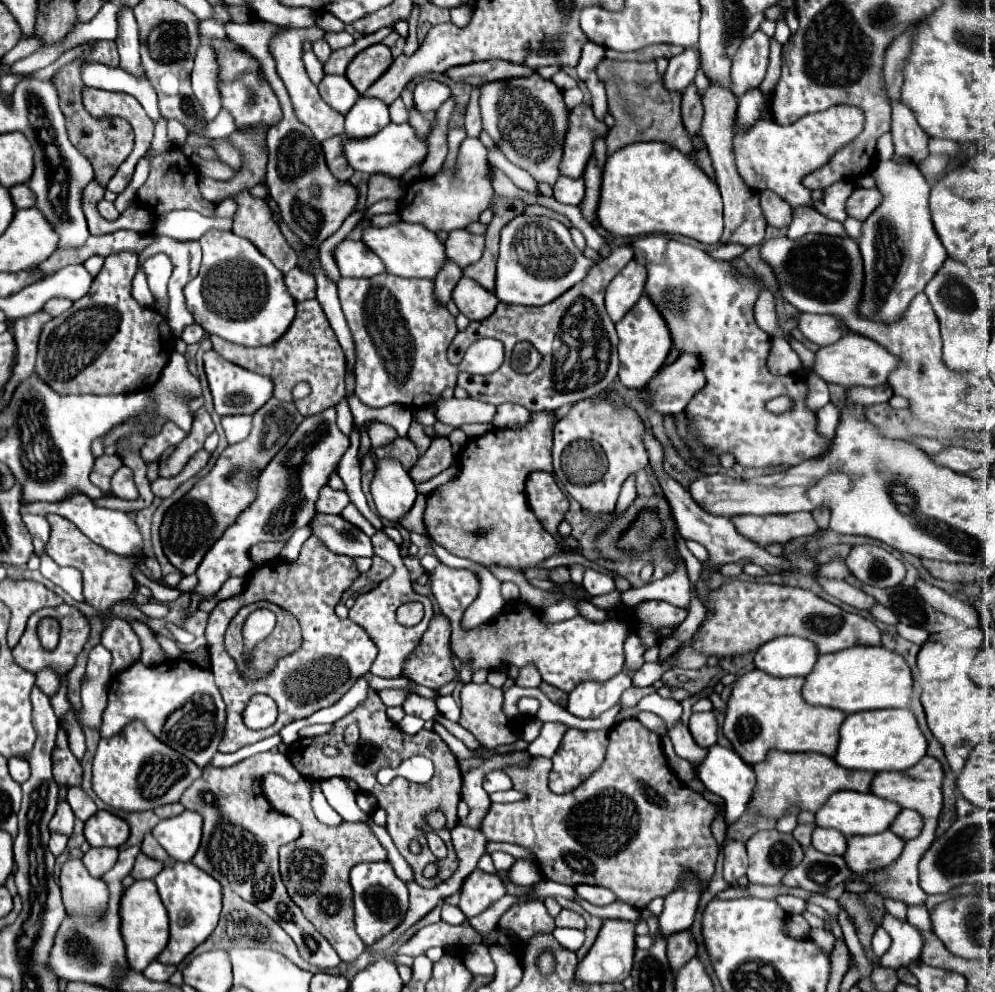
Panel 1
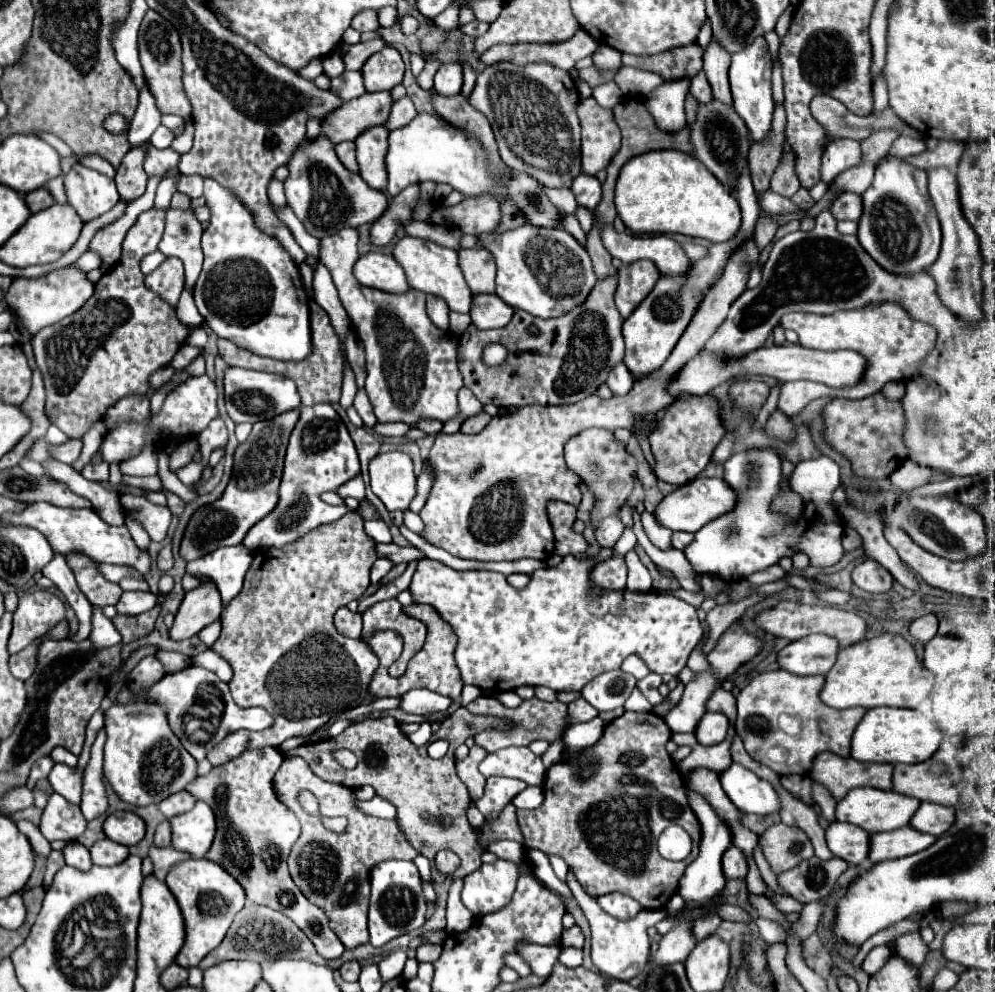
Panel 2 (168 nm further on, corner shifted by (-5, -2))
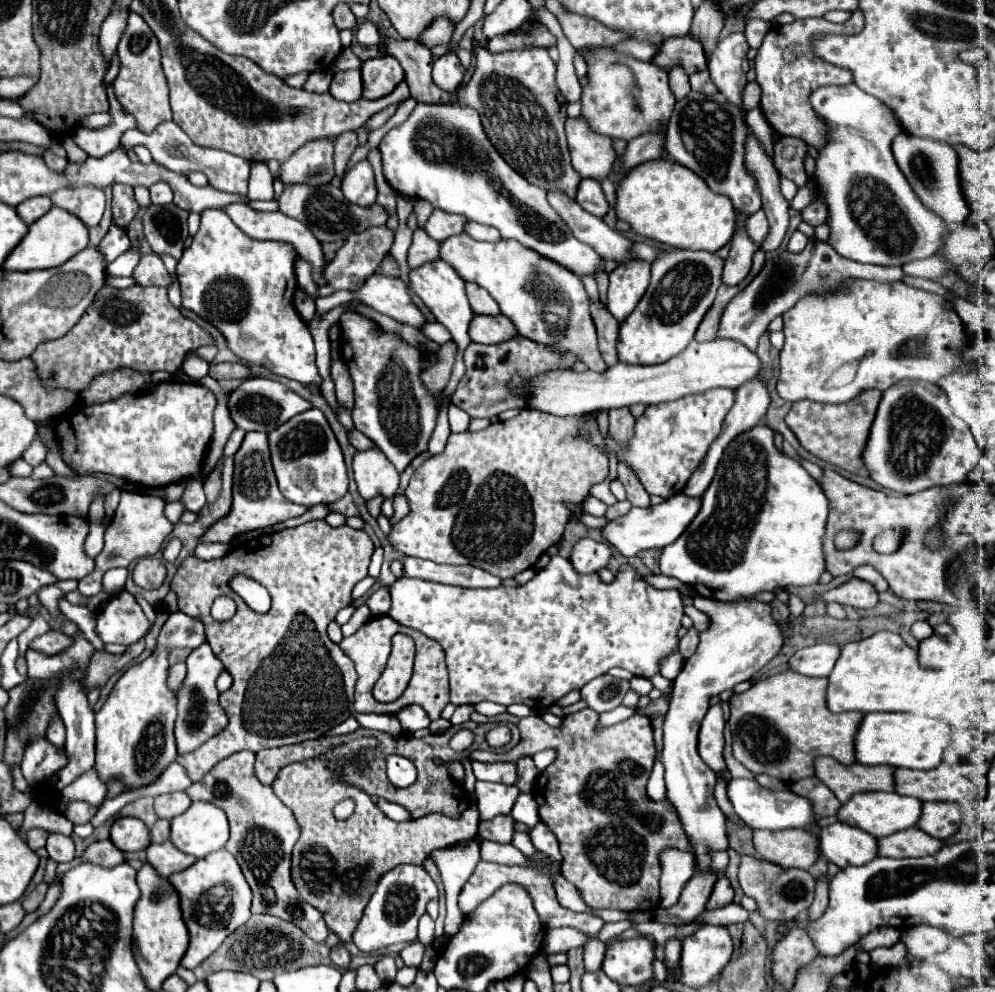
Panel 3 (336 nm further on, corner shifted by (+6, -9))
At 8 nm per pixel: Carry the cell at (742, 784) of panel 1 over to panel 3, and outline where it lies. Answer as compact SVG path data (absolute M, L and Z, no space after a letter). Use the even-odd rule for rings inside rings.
M732 778L726 786L726 794L728 794L728 800L732 802L736 814L754 830L756 828L784 830L784 828L804 828L808 824L816 824L812 804L806 798L796 796L790 790L788 792L776 792L776 790L768 790L768 788L758 786L758 782L754 782L754 780Z

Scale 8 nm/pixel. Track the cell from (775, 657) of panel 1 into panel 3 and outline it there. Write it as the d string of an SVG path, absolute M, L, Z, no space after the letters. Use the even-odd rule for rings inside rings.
M814 644L808 648L800 648L788 662L792 672L804 676L828 676L840 656L840 648L836 644Z

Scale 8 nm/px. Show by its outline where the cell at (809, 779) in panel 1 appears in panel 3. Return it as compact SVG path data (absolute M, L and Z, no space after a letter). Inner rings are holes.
M820 756L818 760L814 760L814 770L816 770L814 776L820 782L824 782L842 804L848 802L850 796L858 792L870 792L870 790L892 792L894 790L892 766L864 766L858 762L844 766L836 762L834 758Z

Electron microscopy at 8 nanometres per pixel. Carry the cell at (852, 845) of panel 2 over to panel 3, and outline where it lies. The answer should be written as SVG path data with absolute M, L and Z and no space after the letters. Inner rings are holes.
M842 822L820 830L820 850L840 868L862 866L878 856L874 836Z

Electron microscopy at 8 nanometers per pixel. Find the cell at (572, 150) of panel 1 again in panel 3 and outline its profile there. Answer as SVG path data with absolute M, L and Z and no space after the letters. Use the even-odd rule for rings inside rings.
M584 116L566 120L568 148L572 156L572 166L582 178L604 180L608 178L612 164L616 160L612 138L594 132Z

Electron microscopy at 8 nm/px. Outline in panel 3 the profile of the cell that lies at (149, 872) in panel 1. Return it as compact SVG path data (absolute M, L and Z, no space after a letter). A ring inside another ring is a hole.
M166 840L162 844L150 844L146 848L146 862L158 872L158 876L166 878L174 872L180 872L180 870L192 866L196 862L196 858L180 852L170 840Z

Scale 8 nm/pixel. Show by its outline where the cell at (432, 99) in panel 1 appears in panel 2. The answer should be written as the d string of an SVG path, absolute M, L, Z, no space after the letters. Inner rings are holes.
M445 63L435 75L435 91L441 95L455 95L463 85L463 67L461 63Z

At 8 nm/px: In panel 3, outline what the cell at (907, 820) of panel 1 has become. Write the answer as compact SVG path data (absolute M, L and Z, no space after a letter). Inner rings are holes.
M924 802L918 828L938 840L948 840L960 826L960 808L950 802Z

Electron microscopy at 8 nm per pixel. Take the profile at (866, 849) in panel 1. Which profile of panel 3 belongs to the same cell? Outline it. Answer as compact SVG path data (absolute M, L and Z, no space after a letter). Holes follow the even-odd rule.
M916 826L910 830L900 830L890 836L878 838L878 856L886 858L910 858L910 856L930 856L942 848L942 840L936 840Z

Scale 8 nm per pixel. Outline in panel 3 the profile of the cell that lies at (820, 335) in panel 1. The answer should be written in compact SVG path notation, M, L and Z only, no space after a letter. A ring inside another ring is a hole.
M850 280L846 292L836 292L836 294L830 294L830 296L816 296L814 294L814 296L802 298L792 310L784 312L784 316L782 316L784 318L784 330L782 332L786 336L786 342L784 342L784 348L780 352L780 378L778 378L778 384L776 384L780 398L786 400L786 402L814 400L814 402L820 402L820 404L842 404L842 402L854 400L854 396L858 396L860 392L870 390L870 388L878 388L878 390L884 392L886 388L894 386L896 382L904 380L904 378L936 382L942 376L946 376L948 372L966 370L968 364L958 354L958 348L966 344L964 326L954 312L942 308L942 302L944 302L944 298L940 298L936 294L930 294L930 292L924 292L924 290L918 290L918 288L900 284L900 282L898 284L880 284L880 282L872 282L872 280Z

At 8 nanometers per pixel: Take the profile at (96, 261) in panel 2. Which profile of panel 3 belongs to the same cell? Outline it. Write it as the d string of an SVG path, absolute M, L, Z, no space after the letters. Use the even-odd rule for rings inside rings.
M112 222L108 234L102 238L102 242L100 242L96 248L102 252L102 258L106 260L106 264L110 264L110 262L112 262L114 258L118 258L118 254L122 254L128 246L130 246L128 234L124 234L120 228L116 228L116 223Z

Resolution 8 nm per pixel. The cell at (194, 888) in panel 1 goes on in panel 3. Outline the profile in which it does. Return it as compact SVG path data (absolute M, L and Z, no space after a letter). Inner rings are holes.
M226 850L212 852L206 858L194 862L190 868L174 872L174 876L168 878L168 882L180 896L182 918L190 932L190 944L180 966L194 970L222 944L222 940L230 932L234 932L234 928L242 926L250 918L252 894L248 894L248 884L238 862Z

